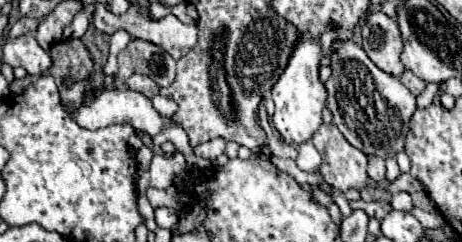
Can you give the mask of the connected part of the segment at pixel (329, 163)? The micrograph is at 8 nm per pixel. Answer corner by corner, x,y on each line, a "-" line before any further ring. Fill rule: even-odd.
322,125
313,137
314,147
321,153
318,175
334,189
364,191
368,189
368,157
352,147
334,125

